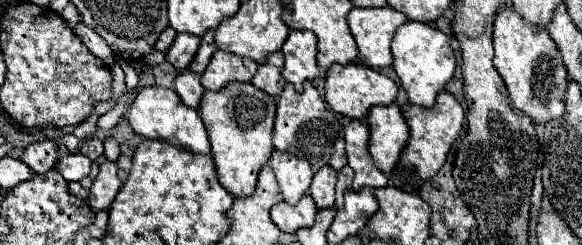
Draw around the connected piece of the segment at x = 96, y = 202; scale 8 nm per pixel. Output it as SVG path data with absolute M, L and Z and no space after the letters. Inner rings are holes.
M104 161L100 165L98 177L94 179L94 183L90 187L90 195L88 195L88 203L94 211L110 209L116 193L120 191L122 183L120 183L116 171L118 171L116 161Z

